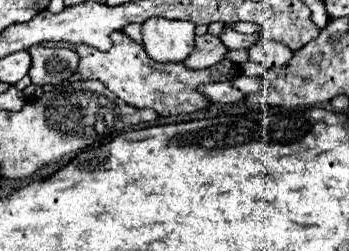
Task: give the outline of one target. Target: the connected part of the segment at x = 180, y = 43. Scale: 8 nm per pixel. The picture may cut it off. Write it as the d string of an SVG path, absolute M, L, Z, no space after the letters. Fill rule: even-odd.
M151 18L143 24L143 48L155 62L183 62L195 44L191 20Z

